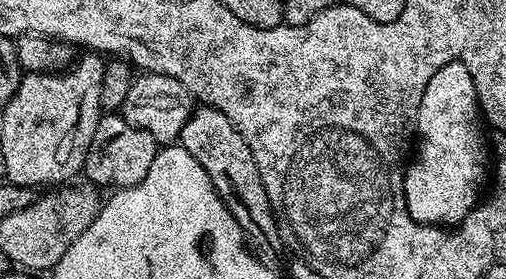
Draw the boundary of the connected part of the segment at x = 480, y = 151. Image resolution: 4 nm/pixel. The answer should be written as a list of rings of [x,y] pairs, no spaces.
[[[452,60],[442,66],[442,70],[430,82],[426,82],[426,90],[422,90],[422,102],[418,106],[416,119],[415,139],[418,143],[404,170],[404,197],[410,218],[414,218],[419,224],[455,226],[466,218],[466,214],[470,214],[470,210],[480,203],[490,176],[490,152],[486,147],[485,136],[474,78],[461,60]]]

